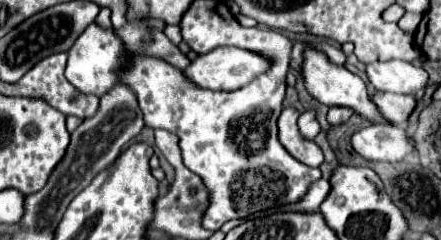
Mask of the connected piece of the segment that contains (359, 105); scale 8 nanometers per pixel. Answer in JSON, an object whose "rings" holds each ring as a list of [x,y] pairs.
{"rings":[[[306,49],[304,53],[304,65],[302,65],[302,77],[306,81],[306,89],[310,91],[312,97],[316,97],[320,103],[328,105],[328,107],[348,107],[354,113],[358,113],[360,117],[364,117],[370,123],[386,123],[386,119],[382,119],[378,107],[370,101],[368,93],[366,93],[366,85],[364,81],[350,73],[346,67],[342,65],[334,65],[328,61],[328,57],[316,49]]]}

